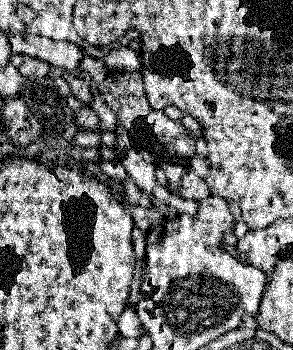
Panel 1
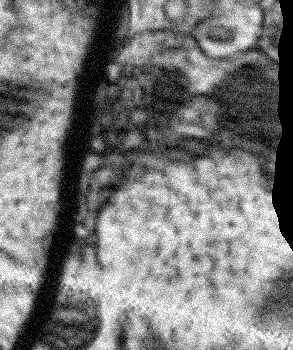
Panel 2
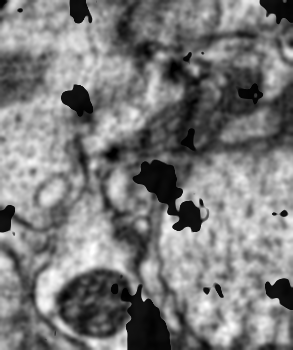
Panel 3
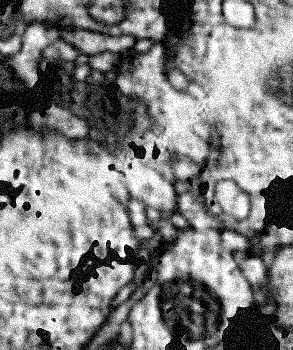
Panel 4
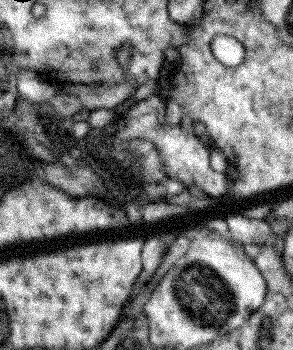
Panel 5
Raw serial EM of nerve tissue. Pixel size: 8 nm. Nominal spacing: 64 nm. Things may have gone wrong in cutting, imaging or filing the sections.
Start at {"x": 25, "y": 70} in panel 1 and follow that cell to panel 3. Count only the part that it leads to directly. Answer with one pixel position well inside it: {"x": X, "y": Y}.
{"x": 250, "y": 61}

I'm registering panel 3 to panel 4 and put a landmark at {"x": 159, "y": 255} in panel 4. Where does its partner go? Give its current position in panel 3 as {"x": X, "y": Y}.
{"x": 126, "y": 249}

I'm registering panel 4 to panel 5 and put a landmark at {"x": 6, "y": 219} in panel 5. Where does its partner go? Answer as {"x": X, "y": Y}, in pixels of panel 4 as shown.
{"x": 3, "y": 156}

